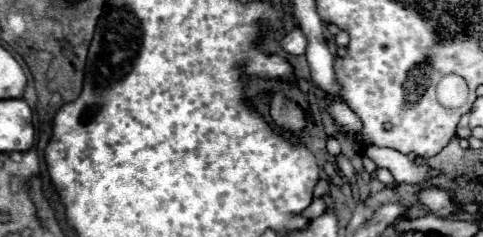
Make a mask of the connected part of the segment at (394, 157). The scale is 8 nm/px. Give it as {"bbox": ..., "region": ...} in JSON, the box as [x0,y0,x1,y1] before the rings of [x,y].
{"bbox":[362,145,434,183],"region":[[[364,145],[362,155],[370,157],[378,167],[390,169],[396,183],[420,183],[434,175],[432,169],[420,167],[414,161],[410,161],[406,155],[396,153],[394,149],[376,149],[374,145]]]}

